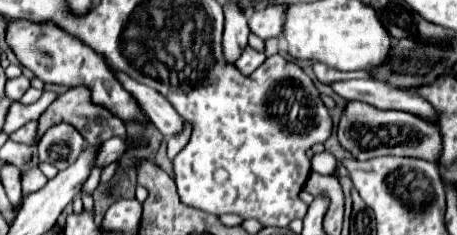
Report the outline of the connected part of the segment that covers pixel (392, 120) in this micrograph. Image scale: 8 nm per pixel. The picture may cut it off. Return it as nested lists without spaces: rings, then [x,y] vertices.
[[[347,102],[337,124],[337,140],[339,146],[351,152],[355,160],[371,160],[377,156],[413,156],[435,162],[441,156],[439,126],[423,122],[407,112],[377,110],[363,102]]]

